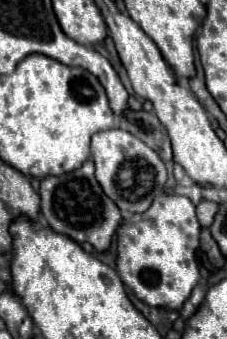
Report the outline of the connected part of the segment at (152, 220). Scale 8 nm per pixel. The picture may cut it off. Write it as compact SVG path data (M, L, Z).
M159 194L151 208L143 214L133 214L129 220L117 228L117 272L123 284L145 304L159 306L167 310L181 310L183 302L189 298L195 284L201 280L195 252L199 248L199 232L201 226L195 216L195 204L187 196L179 194Z

